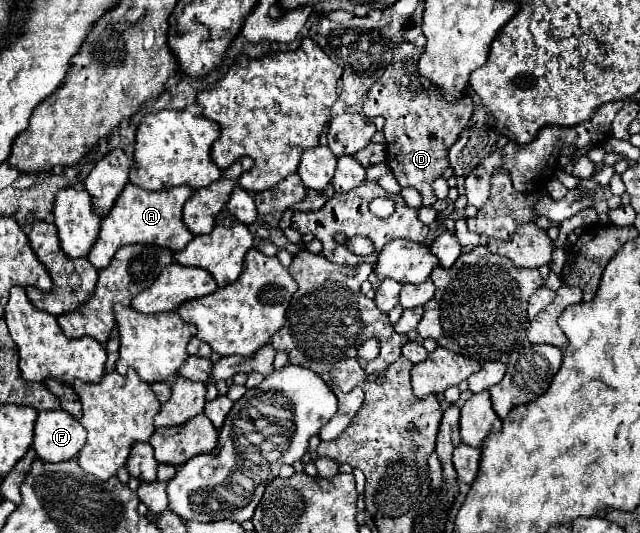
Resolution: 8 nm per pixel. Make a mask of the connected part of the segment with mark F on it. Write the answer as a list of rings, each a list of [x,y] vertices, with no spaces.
[[[40,411],[34,423],[34,443],[38,459],[46,463],[68,461],[78,455],[78,451],[86,443],[86,431],[78,419],[70,413],[56,411]]]

